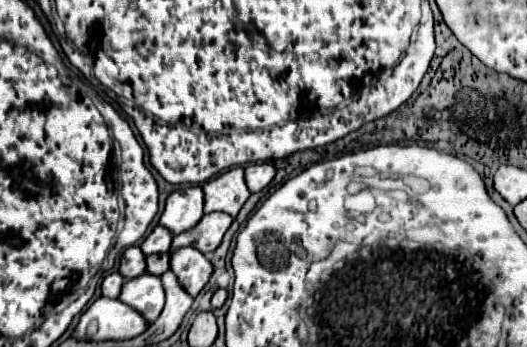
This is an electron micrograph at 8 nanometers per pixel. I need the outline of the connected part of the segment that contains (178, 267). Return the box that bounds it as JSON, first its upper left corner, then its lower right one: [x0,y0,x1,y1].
[170,247,212,297]

